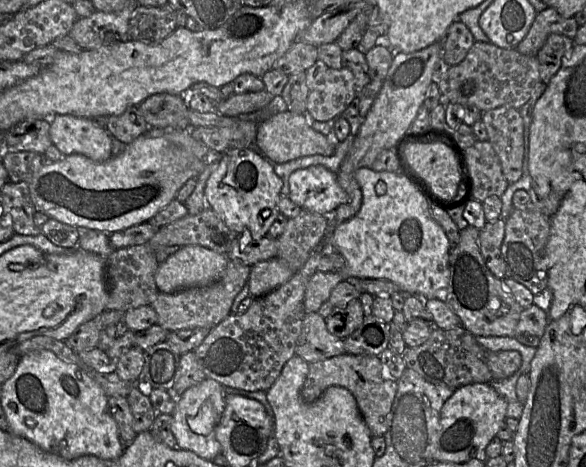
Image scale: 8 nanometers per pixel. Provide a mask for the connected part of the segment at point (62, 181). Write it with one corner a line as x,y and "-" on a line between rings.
190,129
165,131
160,136
142,135
126,145
120,155
104,162
95,162
80,154
70,154
56,162
44,162
28,181
29,195
35,210
49,218
77,228
111,234
148,222
175,199
188,180
197,179
218,156
195,139

